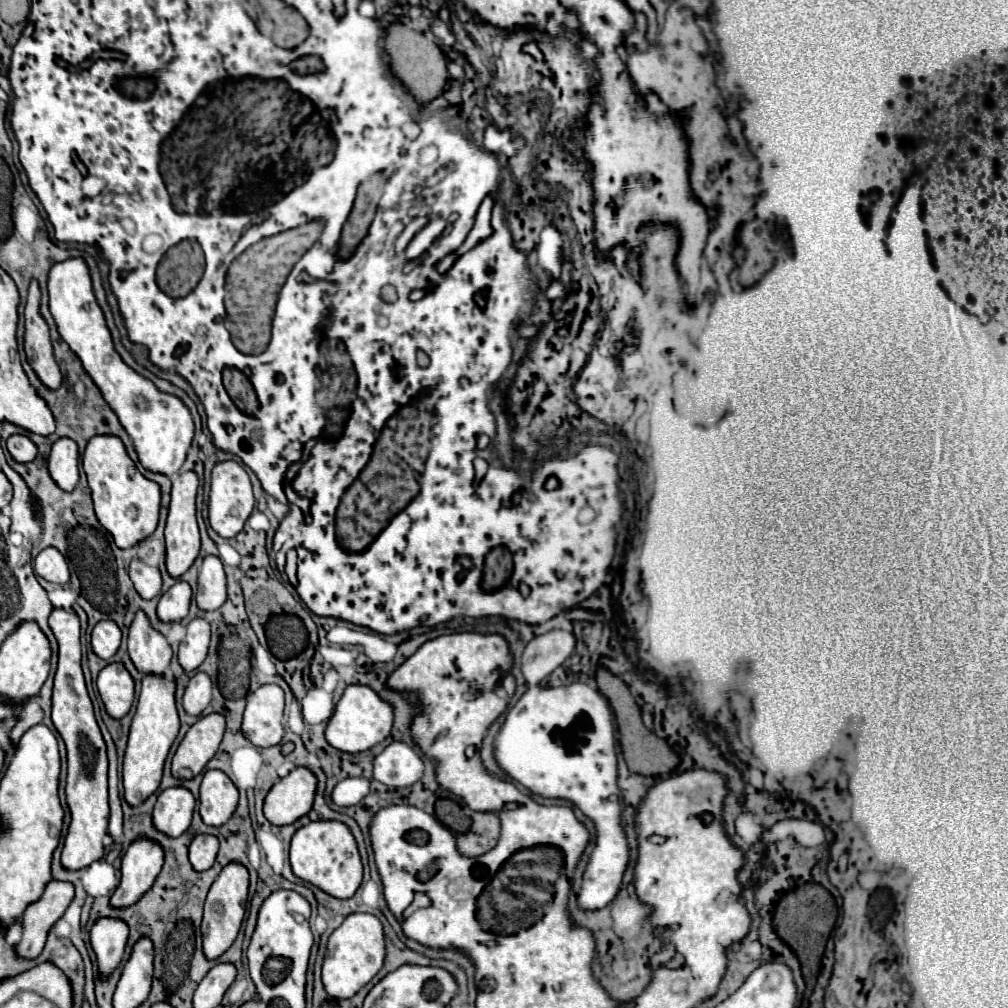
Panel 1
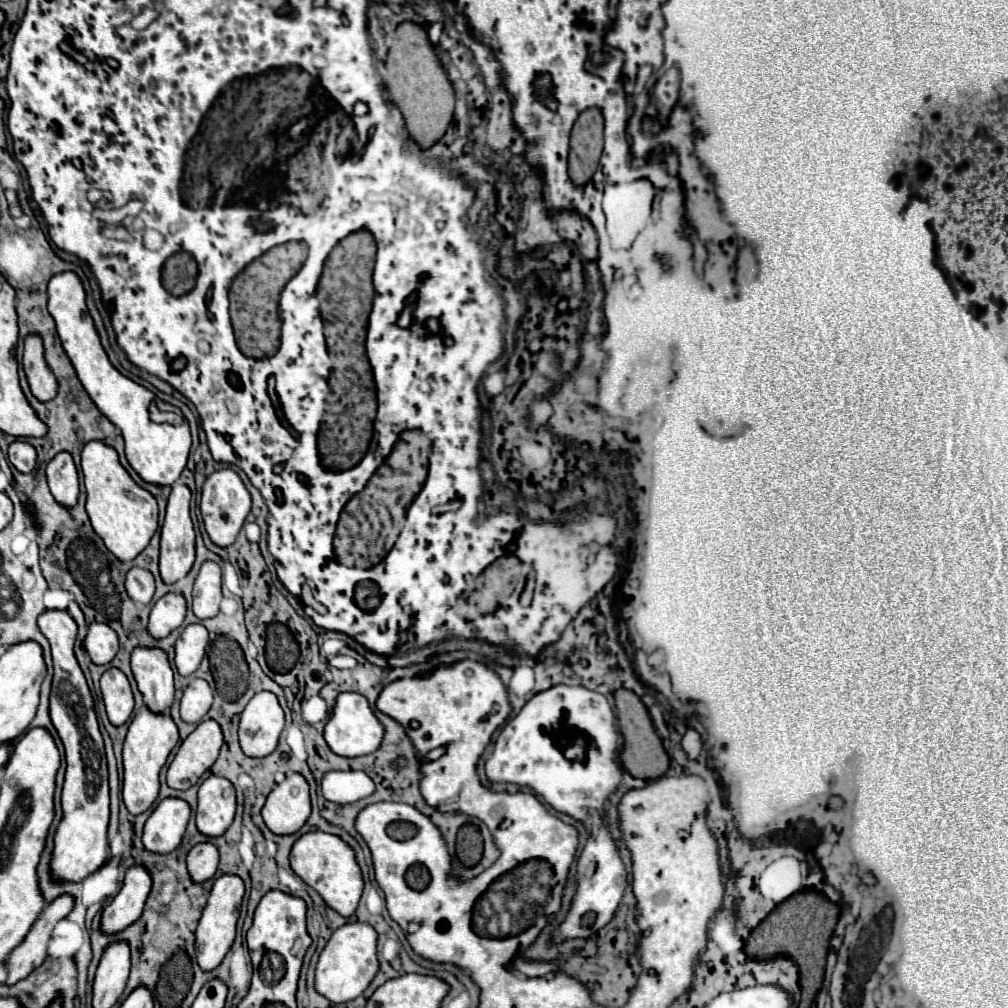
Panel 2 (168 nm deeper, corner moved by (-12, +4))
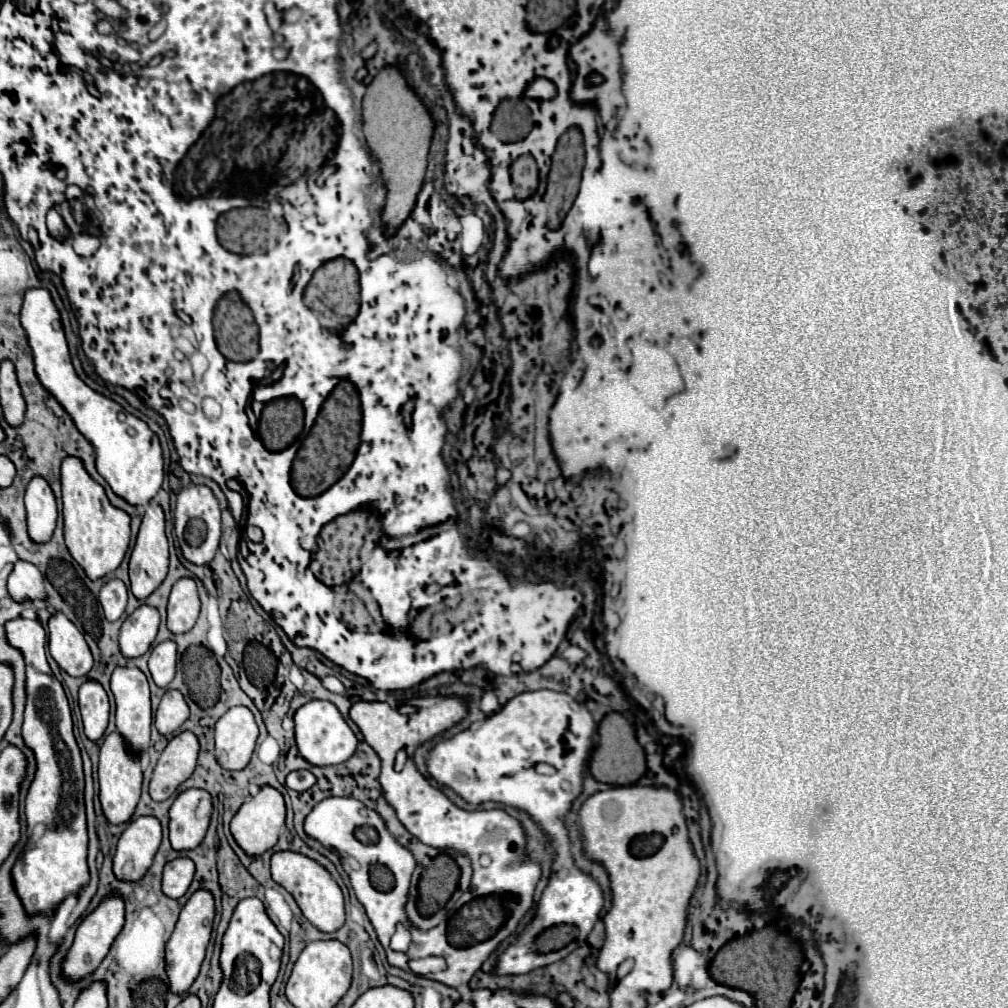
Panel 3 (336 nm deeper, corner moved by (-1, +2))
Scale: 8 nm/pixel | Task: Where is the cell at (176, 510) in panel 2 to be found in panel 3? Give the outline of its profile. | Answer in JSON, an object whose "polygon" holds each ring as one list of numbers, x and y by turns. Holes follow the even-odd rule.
{"polygon":[[151,503,145,509,143,523,141,523,141,529,137,535,137,543,131,553,131,561,129,561,129,577,131,577,129,589,131,589,131,593,143,601,147,595,151,595,163,583,163,579,167,577,167,571,169,571,169,541,165,535,165,513,159,503]]}

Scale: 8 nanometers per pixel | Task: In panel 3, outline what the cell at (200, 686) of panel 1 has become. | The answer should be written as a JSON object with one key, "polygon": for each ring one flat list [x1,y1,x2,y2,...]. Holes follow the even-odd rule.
{"polygon":[[169,689,159,703,159,709,155,711,155,727,159,733,169,735,175,733,185,721,189,719,189,705,181,691]]}

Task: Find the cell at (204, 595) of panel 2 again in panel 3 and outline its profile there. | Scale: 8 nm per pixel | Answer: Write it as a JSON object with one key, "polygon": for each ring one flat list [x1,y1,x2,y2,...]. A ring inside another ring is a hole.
{"polygon":[[183,577,179,579,169,595,169,605,167,605,167,625,169,629,177,633,189,631,199,617,201,611,201,601,197,595,197,583,193,577]]}

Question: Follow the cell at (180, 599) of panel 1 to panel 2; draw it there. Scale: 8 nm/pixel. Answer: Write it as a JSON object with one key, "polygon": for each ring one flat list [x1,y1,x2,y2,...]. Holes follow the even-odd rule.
{"polygon":[[166,593,162,599,156,601,156,605,150,611,148,617,148,635,154,639,164,639,182,625,186,615,186,601,180,593]]}

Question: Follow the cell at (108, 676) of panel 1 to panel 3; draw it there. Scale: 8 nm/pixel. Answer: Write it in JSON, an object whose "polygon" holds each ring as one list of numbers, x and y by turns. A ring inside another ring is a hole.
{"polygon":[[87,679,81,689,79,689,79,707,83,715,83,725,85,725,85,735,93,741,97,741,109,723,109,695,103,689,99,681]]}

